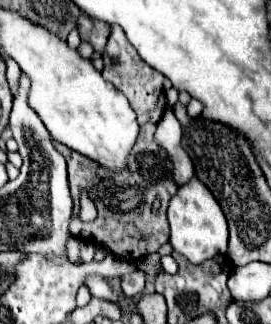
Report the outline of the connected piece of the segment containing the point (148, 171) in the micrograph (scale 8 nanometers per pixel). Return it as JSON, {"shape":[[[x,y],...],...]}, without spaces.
{"shape":[[[147,122],[141,126],[139,132],[139,140],[135,144],[135,150],[129,156],[129,166],[125,174],[111,174],[111,172],[103,172],[103,168],[99,168],[99,164],[87,160],[85,156],[79,156],[77,152],[73,152],[71,148],[65,148],[63,144],[55,144],[57,150],[61,154],[67,152],[67,168],[69,168],[69,186],[71,186],[71,196],[75,206],[79,208],[79,192],[87,190],[87,194],[93,198],[93,202],[97,204],[97,218],[95,222],[87,224],[87,222],[79,222],[77,218],[77,210],[73,210],[73,218],[69,224],[69,230],[75,238],[85,240],[85,242],[93,242],[95,246],[103,246],[107,248],[115,258],[127,260],[127,262],[139,262],[147,256],[147,240],[137,240],[131,238],[125,232],[125,226],[131,222],[135,224],[143,234],[151,236],[155,234],[155,226],[169,226],[165,212],[169,206],[169,200],[173,198],[173,194],[177,192],[177,182],[173,180],[173,164],[169,162],[169,156],[165,154],[165,150],[157,144],[155,140],[155,124]]]}

